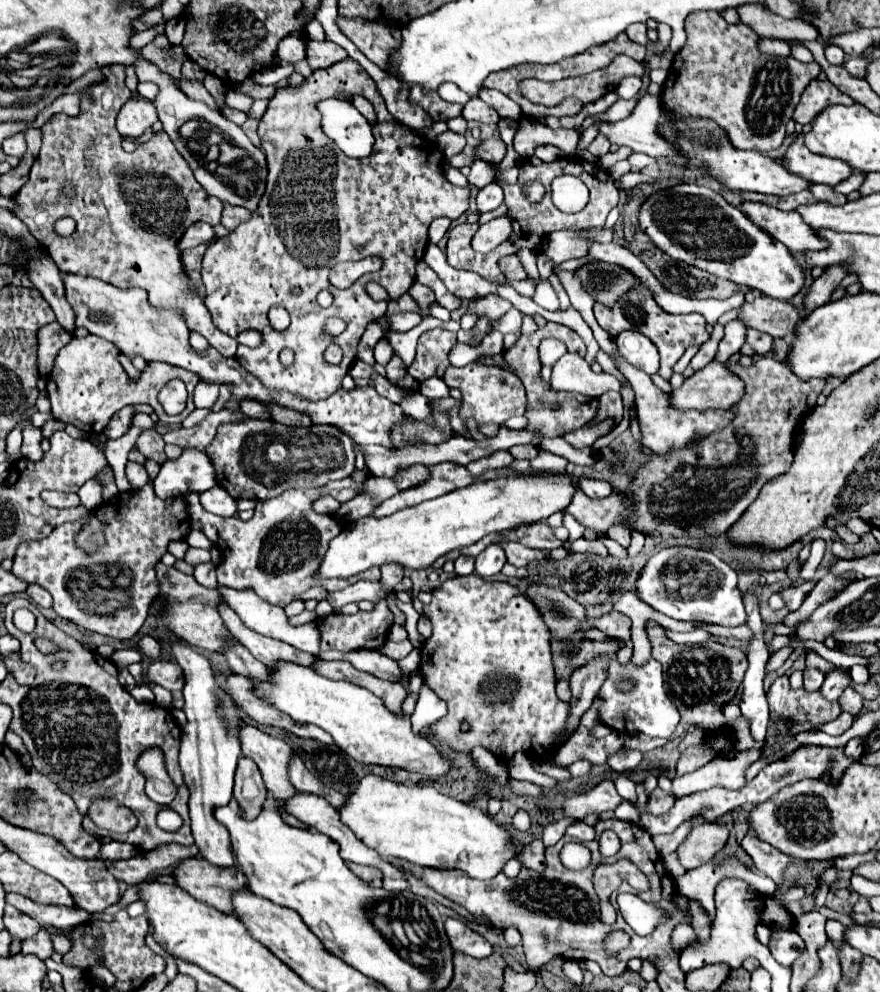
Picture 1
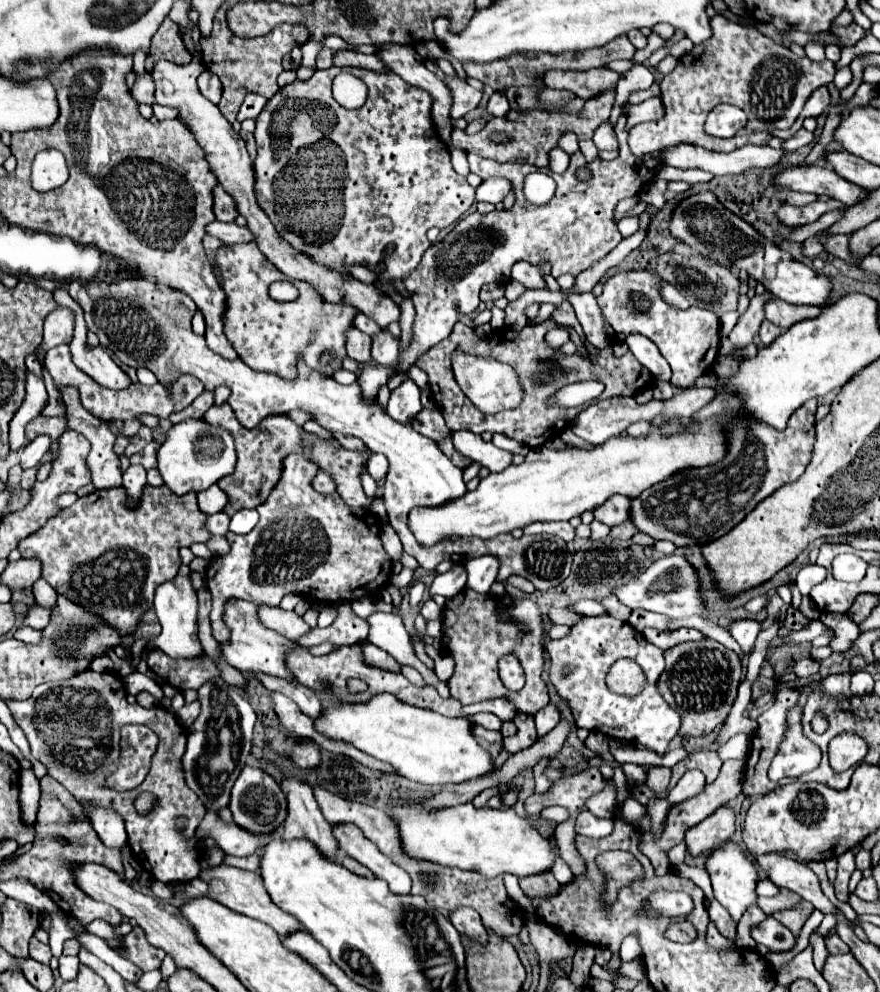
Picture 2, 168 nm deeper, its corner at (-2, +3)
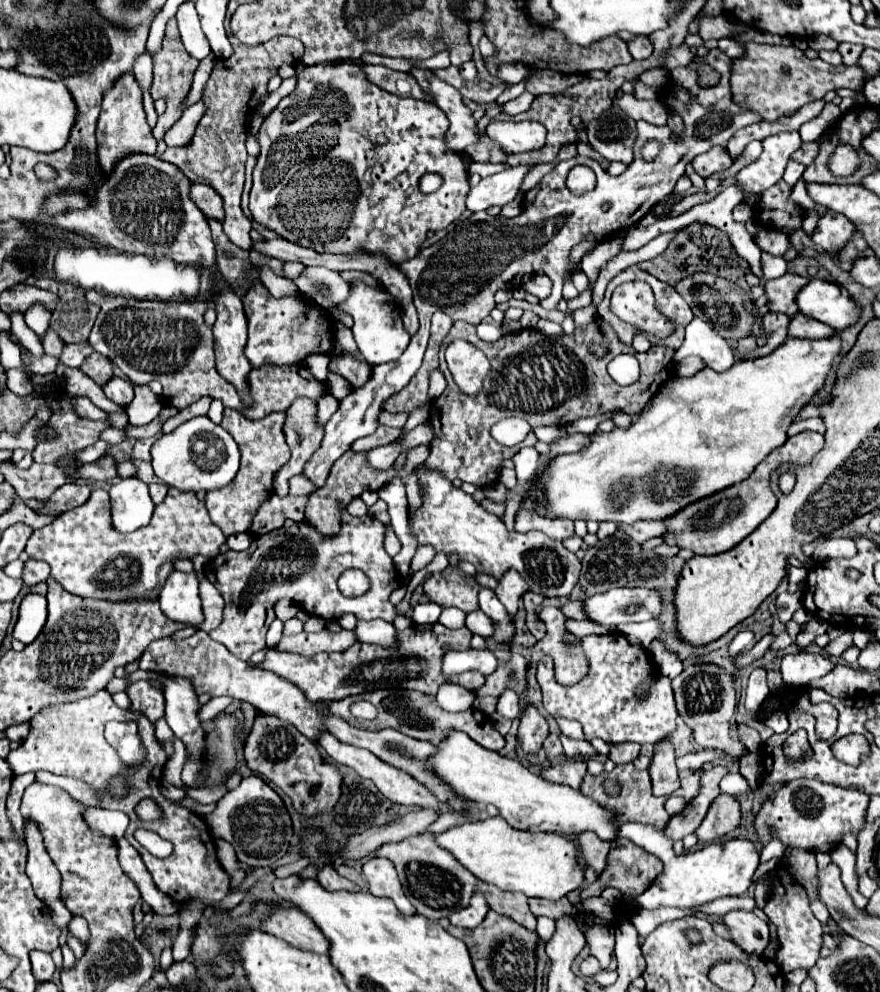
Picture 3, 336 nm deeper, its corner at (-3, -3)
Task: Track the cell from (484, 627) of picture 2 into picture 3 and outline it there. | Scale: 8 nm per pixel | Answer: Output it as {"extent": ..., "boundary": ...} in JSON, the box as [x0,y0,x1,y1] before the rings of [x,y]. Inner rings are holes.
{"extent":[475,655,527,697],"boundary":[[[513,655],[513,659],[509,663],[499,661],[499,669],[487,677],[485,685],[481,689],[475,691],[475,695],[485,697],[499,697],[503,693],[503,689],[515,689],[519,695],[527,691],[527,683],[525,683],[525,675],[527,675],[527,665],[525,659],[521,655]]]}

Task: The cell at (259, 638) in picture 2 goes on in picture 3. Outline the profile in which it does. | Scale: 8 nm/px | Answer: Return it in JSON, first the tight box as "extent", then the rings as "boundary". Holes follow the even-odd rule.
{"extent":[259,623,485,701],"boundary":[[[439,623],[411,625],[405,631],[397,631],[397,641],[399,641],[397,649],[383,649],[379,645],[355,643],[347,651],[319,653],[315,657],[303,657],[297,653],[279,653],[275,649],[269,649],[267,659],[259,667],[275,671],[281,677],[287,677],[289,681],[299,685],[311,701],[339,701],[377,689],[417,689],[421,693],[435,695],[437,687],[443,681],[453,681],[473,691],[485,683],[485,677],[479,671],[465,671],[453,677],[441,675],[441,657],[445,655],[445,647],[449,647],[451,651],[471,649],[471,637],[473,633],[467,627],[453,631]]]}

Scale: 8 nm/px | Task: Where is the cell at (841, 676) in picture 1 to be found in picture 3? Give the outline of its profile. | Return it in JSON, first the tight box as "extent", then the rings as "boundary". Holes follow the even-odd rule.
{"extent":[649,639,683,679],"boundary":[[[655,639],[655,641],[649,645],[649,651],[653,653],[653,663],[657,665],[657,669],[659,669],[659,673],[661,673],[663,677],[675,679],[675,677],[683,671],[681,661],[679,661],[673,653],[665,651],[665,647],[663,647],[661,641]]]}

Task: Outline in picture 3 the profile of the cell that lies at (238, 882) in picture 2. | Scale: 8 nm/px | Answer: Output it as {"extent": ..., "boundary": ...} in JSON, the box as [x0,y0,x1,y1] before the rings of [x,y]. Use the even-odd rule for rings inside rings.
{"extent":[261,905,329,955],"boundary":[[[279,905],[273,907],[271,917],[261,925],[261,929],[267,931],[269,935],[275,935],[287,941],[289,945],[297,949],[319,953],[319,955],[329,955],[327,937],[323,937],[317,925],[313,925],[311,917],[305,917],[305,913],[299,913],[293,907],[287,907],[287,909]]]}

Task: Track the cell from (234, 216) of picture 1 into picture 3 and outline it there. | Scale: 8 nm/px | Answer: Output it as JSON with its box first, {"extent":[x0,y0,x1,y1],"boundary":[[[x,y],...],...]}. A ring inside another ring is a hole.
{"extent":[191,183,223,221],"boundary":[[[193,183],[191,197],[193,197],[193,203],[199,209],[203,209],[203,213],[207,217],[223,221],[223,203],[221,203],[221,197],[215,193],[215,189],[211,189],[209,185],[203,185],[203,183]]]}

